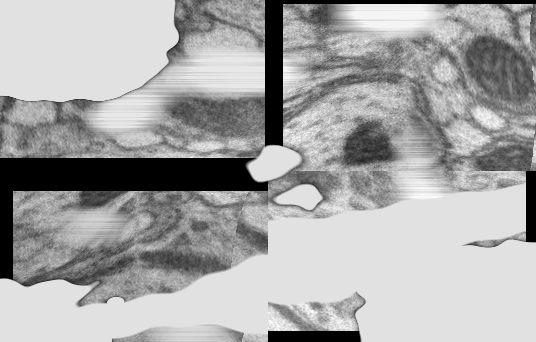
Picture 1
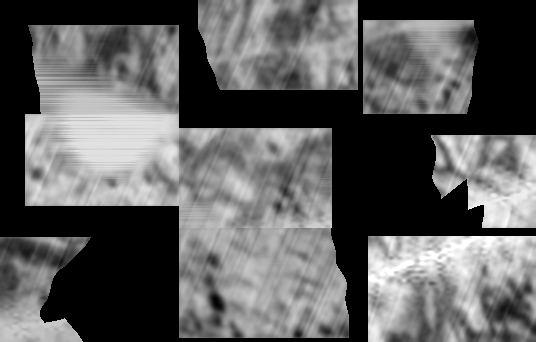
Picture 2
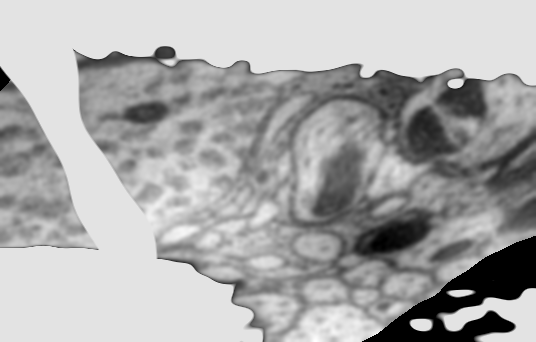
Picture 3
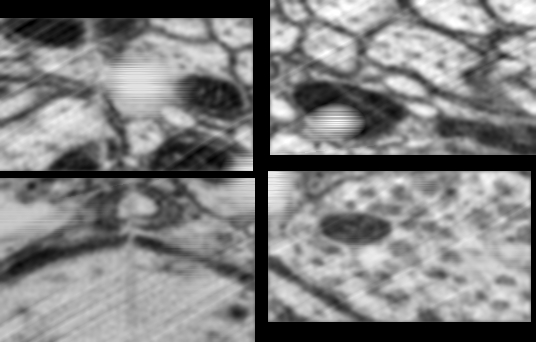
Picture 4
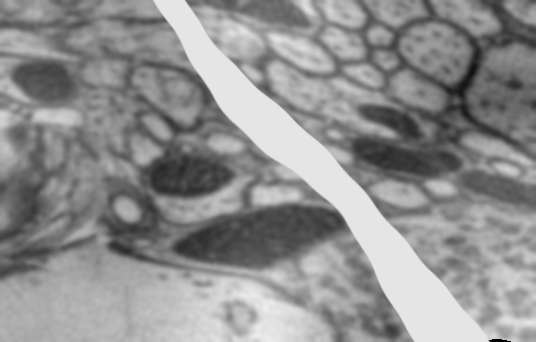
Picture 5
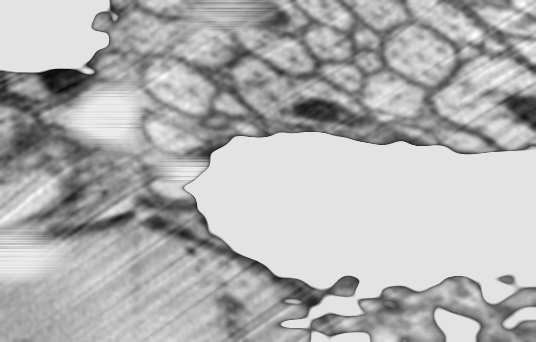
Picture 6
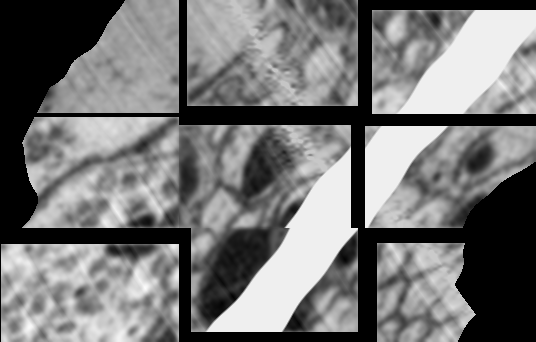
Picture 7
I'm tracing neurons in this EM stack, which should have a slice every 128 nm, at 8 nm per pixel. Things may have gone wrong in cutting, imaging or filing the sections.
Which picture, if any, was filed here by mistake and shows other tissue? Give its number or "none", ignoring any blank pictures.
2

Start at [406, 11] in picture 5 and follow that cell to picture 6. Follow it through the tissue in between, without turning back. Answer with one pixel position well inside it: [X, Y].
[383, 13]

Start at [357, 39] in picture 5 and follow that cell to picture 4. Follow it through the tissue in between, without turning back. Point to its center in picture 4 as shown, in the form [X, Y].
[239, 31]

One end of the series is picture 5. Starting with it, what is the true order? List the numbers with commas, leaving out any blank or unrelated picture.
5, 6, 7, 4, 1, 3

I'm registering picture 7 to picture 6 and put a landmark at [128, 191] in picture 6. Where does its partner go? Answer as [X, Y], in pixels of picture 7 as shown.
[283, 11]

